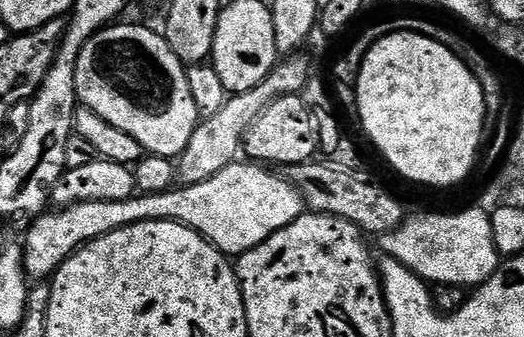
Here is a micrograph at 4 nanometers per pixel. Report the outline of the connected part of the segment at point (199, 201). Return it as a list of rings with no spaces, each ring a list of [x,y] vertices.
[[[237,161],[230,164],[222,173],[214,173],[210,181],[198,181],[198,185],[176,185],[171,189],[150,195],[137,194],[126,201],[90,201],[89,203],[76,203],[73,207],[57,210],[56,215],[45,213],[27,228],[28,236],[22,239],[24,249],[24,269],[29,280],[48,281],[56,274],[66,260],[75,255],[86,243],[93,239],[101,239],[104,235],[114,233],[123,227],[135,223],[148,223],[150,221],[170,221],[181,223],[197,231],[209,243],[214,244],[226,257],[239,257],[262,245],[274,233],[278,233],[286,225],[290,225],[298,216],[305,214],[304,199],[293,183],[289,183],[283,174],[274,172],[264,165],[257,165],[252,161]]]

